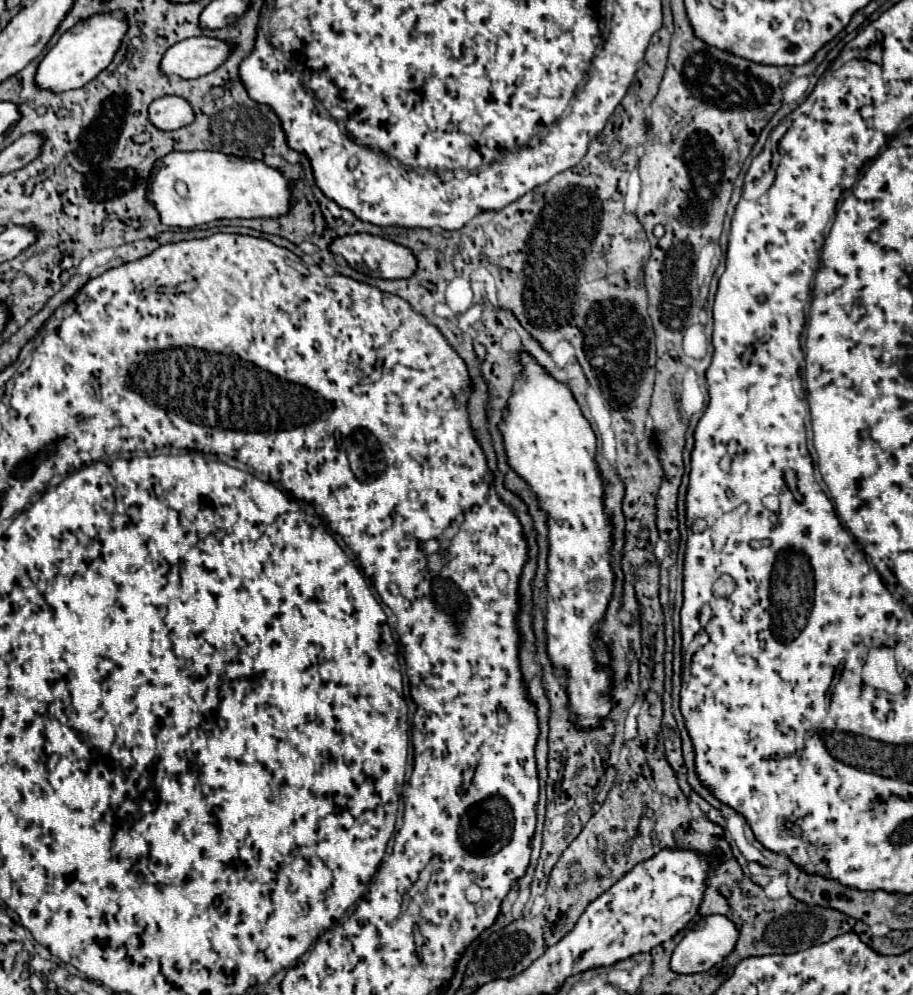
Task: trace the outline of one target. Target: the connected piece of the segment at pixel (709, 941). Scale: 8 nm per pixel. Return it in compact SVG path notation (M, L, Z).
M711 914L705 916L693 930L687 932L687 936L677 944L673 958L671 958L671 968L679 974L695 974L695 972L705 972L713 966L717 966L719 962L723 962L735 948L739 938L739 930L735 928L735 924L721 914Z

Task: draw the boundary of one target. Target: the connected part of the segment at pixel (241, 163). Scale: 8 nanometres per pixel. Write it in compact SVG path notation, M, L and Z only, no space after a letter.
M171 152L155 164L147 198L157 206L161 222L193 228L217 218L279 218L293 204L293 182L281 170L261 160L229 156L223 152Z

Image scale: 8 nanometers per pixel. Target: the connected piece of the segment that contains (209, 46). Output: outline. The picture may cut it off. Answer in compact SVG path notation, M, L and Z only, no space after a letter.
M193 36L171 46L163 56L163 72L167 76L181 76L185 80L199 78L219 68L233 52L233 46L225 40Z

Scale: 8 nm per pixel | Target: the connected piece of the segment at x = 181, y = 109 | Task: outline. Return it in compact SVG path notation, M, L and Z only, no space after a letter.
M163 96L151 102L149 120L159 130L177 130L195 120L195 112L181 96Z

